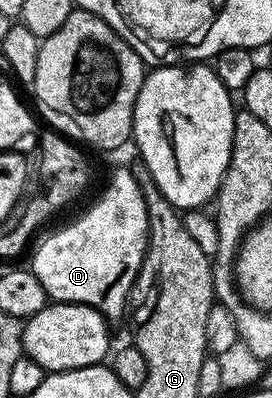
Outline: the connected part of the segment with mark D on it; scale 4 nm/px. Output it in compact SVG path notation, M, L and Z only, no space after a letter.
M124 167L113 171L108 186L100 193L100 198L81 217L76 217L69 225L54 230L37 247L30 268L53 302L88 305L91 309L97 309L106 319L123 318L128 308L128 296L144 262L147 246L148 212L144 196L131 168Z

